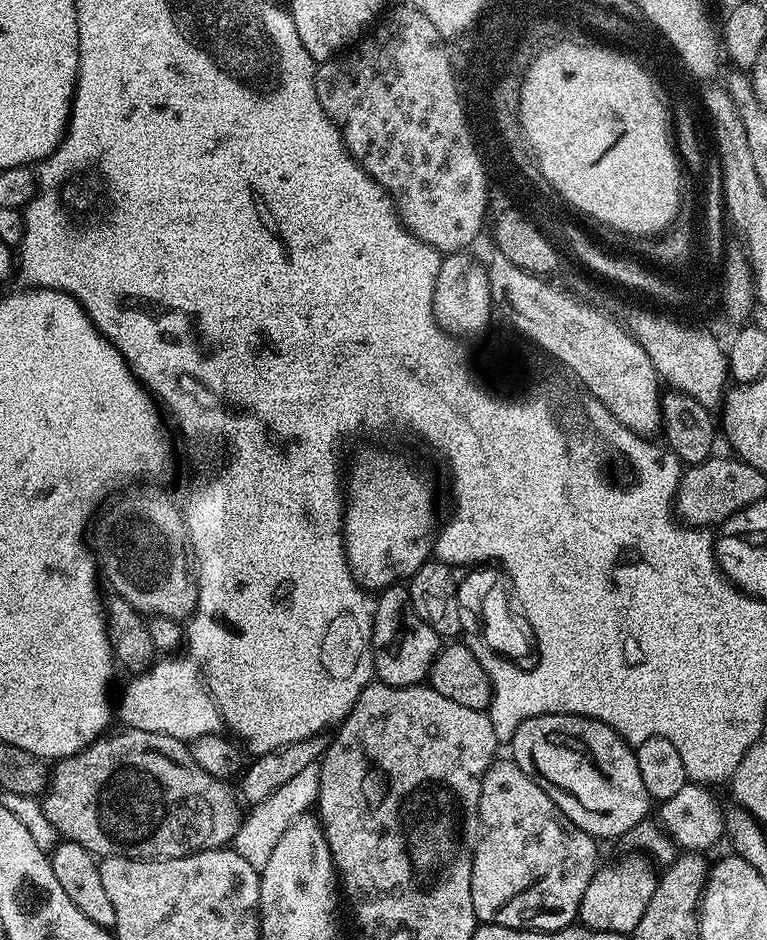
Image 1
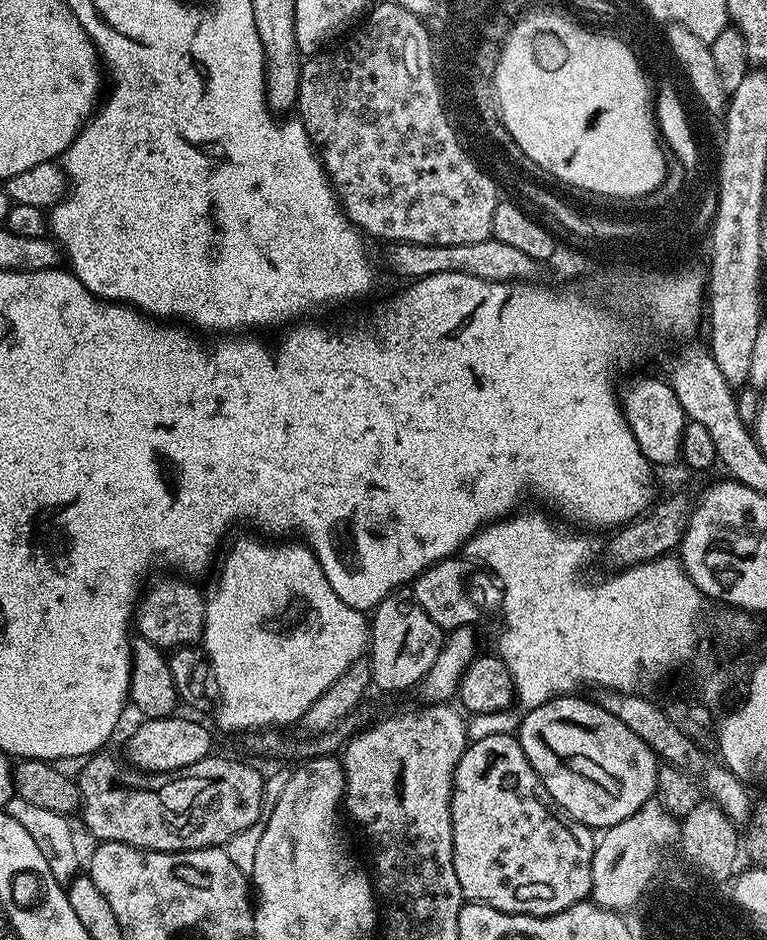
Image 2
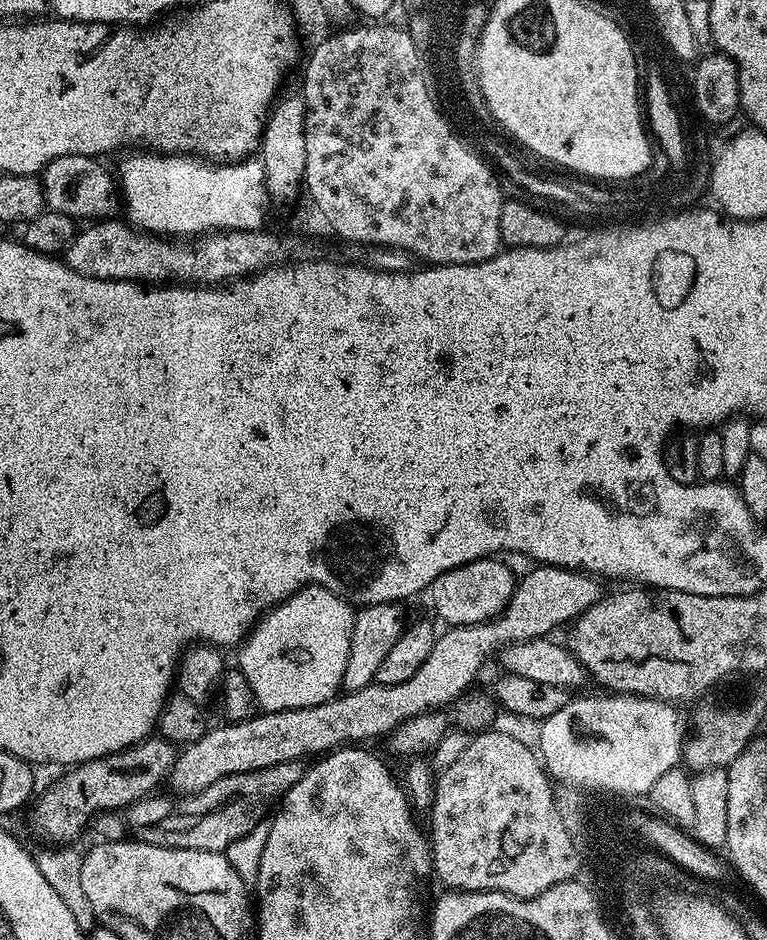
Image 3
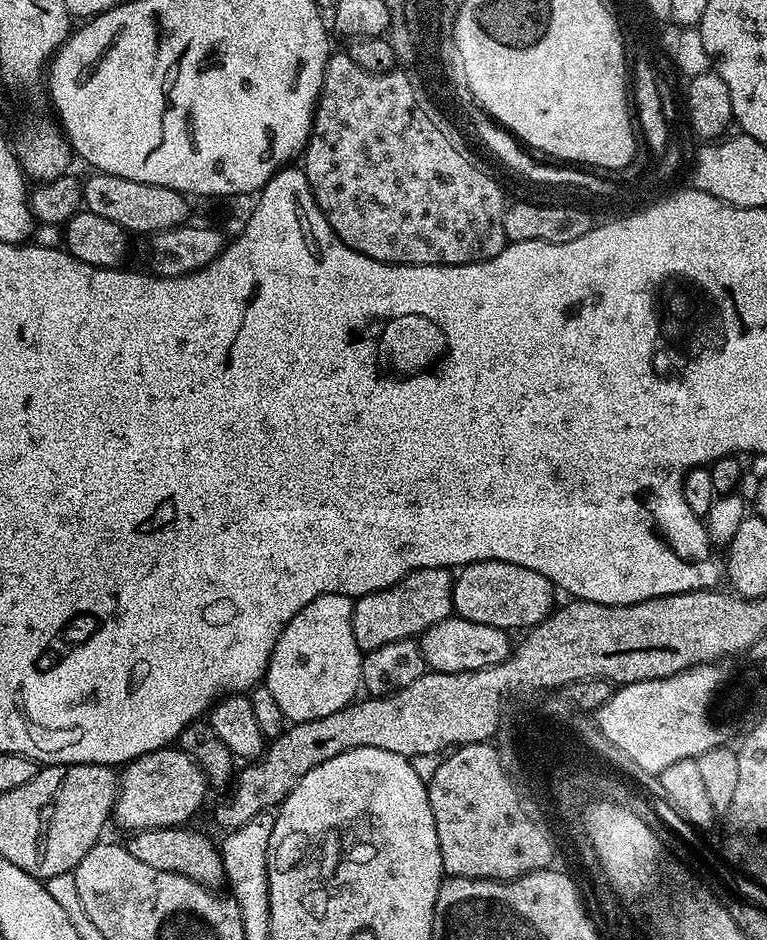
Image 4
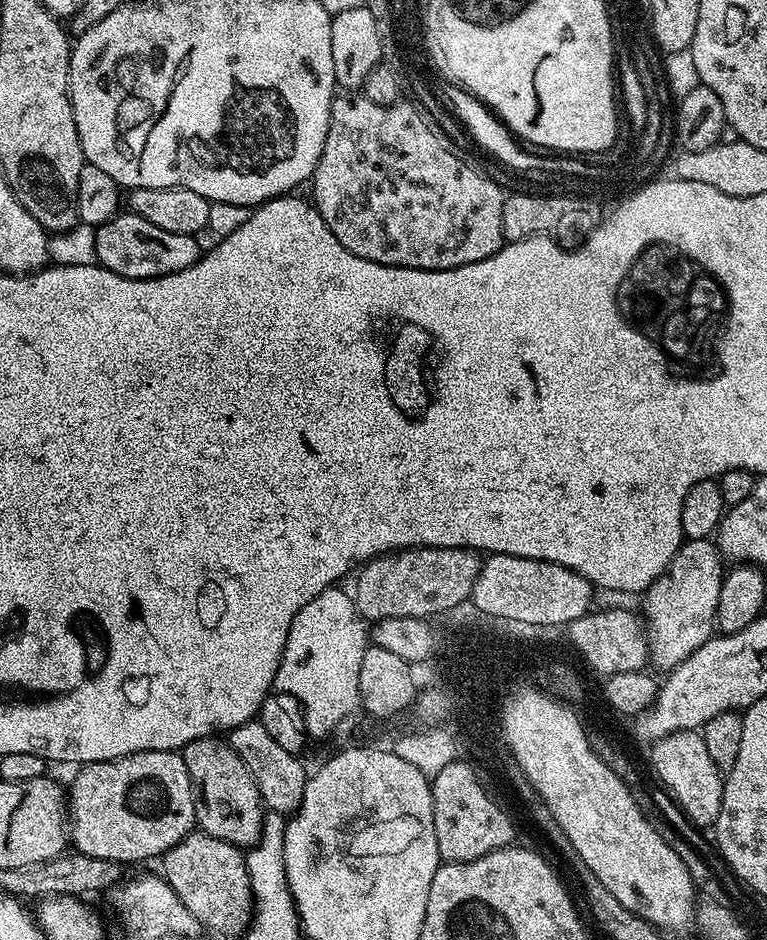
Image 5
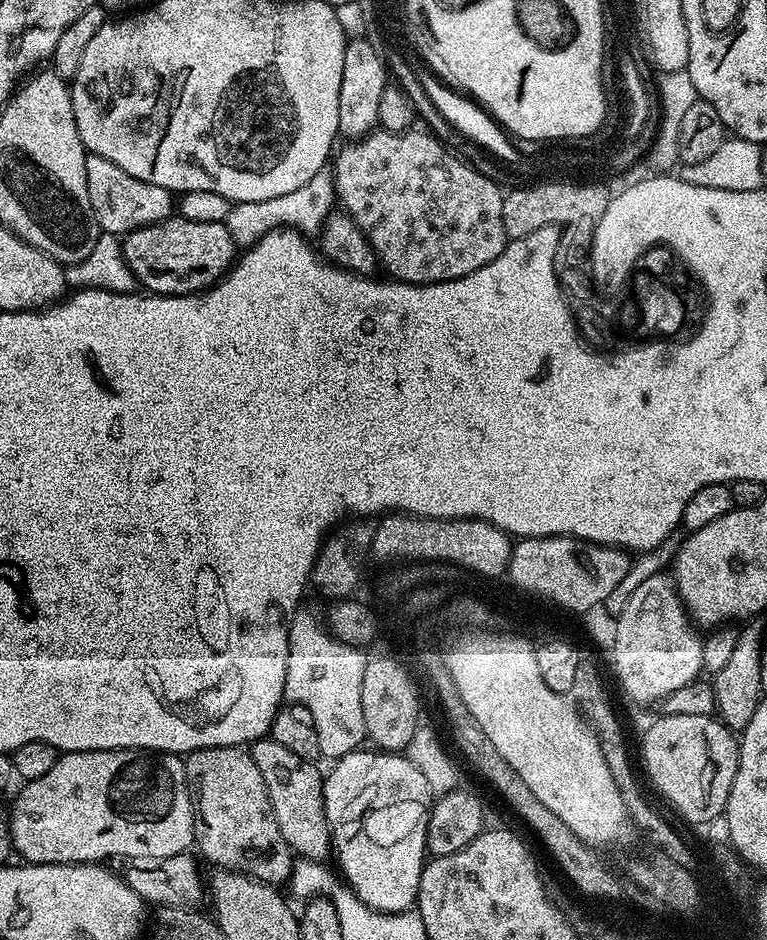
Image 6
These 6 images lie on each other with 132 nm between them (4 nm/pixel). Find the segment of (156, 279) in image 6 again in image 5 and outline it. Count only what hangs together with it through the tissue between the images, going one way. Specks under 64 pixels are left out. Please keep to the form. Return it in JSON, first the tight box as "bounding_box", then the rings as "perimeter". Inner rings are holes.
{"bounding_box":[96,210,200,278],"perimeter":[[[124,210],[96,228],[96,263],[122,278],[158,278],[186,270],[195,260],[200,259],[200,242],[194,236],[170,234],[170,230],[161,230],[159,226],[154,226],[154,222],[146,222],[146,218]]]}

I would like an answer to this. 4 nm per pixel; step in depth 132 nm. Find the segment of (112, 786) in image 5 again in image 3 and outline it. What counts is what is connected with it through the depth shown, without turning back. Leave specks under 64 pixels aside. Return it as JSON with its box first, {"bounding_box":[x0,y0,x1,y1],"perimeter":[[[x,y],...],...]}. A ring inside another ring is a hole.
{"bounding_box":[166,564,602,794],"perimeter":[[[541,564],[539,566],[532,566],[532,569],[529,570],[525,576],[521,575],[519,577],[516,589],[514,590],[514,594],[510,598],[510,602],[504,608],[504,611],[500,613],[500,615],[495,616],[492,620],[487,620],[484,624],[457,624],[455,626],[449,627],[448,632],[441,631],[439,635],[437,635],[436,641],[434,642],[434,646],[430,650],[429,656],[426,658],[426,662],[422,662],[422,666],[418,666],[418,671],[415,672],[414,678],[410,678],[406,682],[398,682],[398,686],[386,686],[385,684],[371,683],[366,685],[362,690],[354,690],[353,692],[344,692],[343,694],[337,694],[332,697],[331,700],[327,700],[326,702],[322,702],[318,706],[306,706],[305,708],[295,708],[294,710],[282,710],[281,712],[265,712],[261,711],[259,714],[251,716],[249,720],[237,720],[235,722],[224,722],[221,723],[221,728],[212,728],[209,727],[207,731],[205,731],[204,736],[201,740],[196,740],[194,743],[187,745],[177,755],[176,761],[174,762],[174,766],[172,767],[172,771],[168,773],[166,780],[170,785],[172,783],[171,791],[176,794],[191,794],[193,792],[201,792],[202,790],[206,790],[206,786],[210,786],[214,782],[218,782],[218,778],[226,778],[230,774],[234,774],[235,772],[249,772],[250,770],[262,770],[266,766],[278,766],[282,762],[290,762],[291,760],[299,760],[303,761],[305,759],[304,756],[312,756],[311,758],[320,758],[325,754],[330,752],[335,752],[337,748],[342,748],[345,746],[356,746],[361,742],[368,742],[364,740],[372,740],[375,736],[380,736],[380,738],[387,737],[388,733],[394,731],[396,727],[399,726],[402,722],[406,722],[410,718],[414,718],[418,714],[422,714],[423,712],[430,712],[433,710],[443,709],[443,704],[445,706],[451,705],[454,701],[458,700],[460,696],[462,696],[465,692],[469,691],[473,687],[472,679],[475,678],[476,675],[480,672],[480,667],[483,666],[484,663],[487,662],[488,659],[495,657],[497,653],[499,653],[501,648],[505,648],[507,644],[517,644],[518,642],[522,642],[523,640],[538,640],[544,637],[547,637],[549,634],[552,634],[552,631],[555,628],[563,629],[565,626],[571,625],[572,621],[576,619],[576,617],[580,616],[586,610],[590,610],[590,606],[594,606],[597,604],[600,599],[602,599],[602,591],[600,592],[600,584],[601,581],[597,579],[597,577],[587,573],[587,572],[578,572],[575,568],[559,568],[558,566],[554,566],[553,564]]]}

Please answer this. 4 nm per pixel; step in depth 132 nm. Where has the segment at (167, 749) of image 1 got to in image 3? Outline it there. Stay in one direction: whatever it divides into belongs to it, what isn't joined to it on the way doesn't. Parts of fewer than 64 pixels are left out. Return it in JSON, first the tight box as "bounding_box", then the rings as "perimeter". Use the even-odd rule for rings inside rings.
{"bounding_box":[126,760,305,852],"perimeter":[[[291,760],[278,766],[266,766],[262,770],[235,772],[226,778],[218,778],[218,782],[206,786],[206,790],[201,792],[146,796],[126,809],[128,831],[135,839],[159,848],[224,852],[230,842],[261,827],[263,820],[260,819],[269,815],[268,807],[283,801],[287,792],[302,779],[305,771],[301,761]]]}

